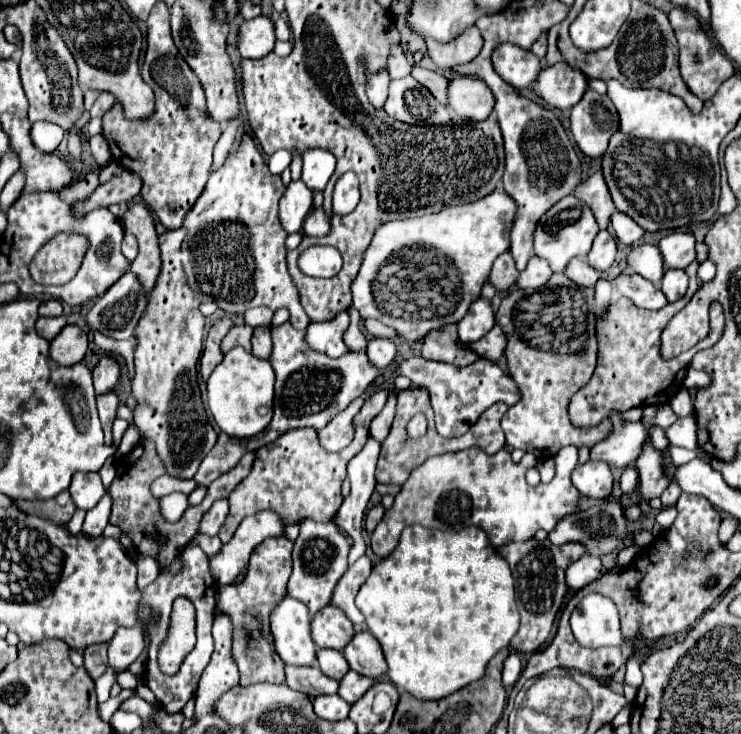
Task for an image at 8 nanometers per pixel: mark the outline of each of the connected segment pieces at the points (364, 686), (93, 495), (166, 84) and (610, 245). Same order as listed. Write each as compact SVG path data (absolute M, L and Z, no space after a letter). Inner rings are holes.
M349 670L341 680L339 680L339 696L343 700L347 700L349 704L357 702L357 698L361 698L369 688L371 688L373 680L371 678L365 678L353 670Z
M77 472L73 476L69 492L73 496L75 506L87 512L87 510L95 508L97 502L103 498L105 486L103 486L97 472Z
M161 2L153 6L147 20L147 54L141 76L155 92L155 116L141 124L127 122L121 104L115 104L103 116L101 134L109 142L115 162L143 180L141 196L159 222L167 230L177 230L207 184L213 148L223 130L217 122L209 120L201 82L173 44L169 8ZM115 150L121 154L115 154Z
M601 230L593 242L593 248L591 252L587 254L587 262L599 270L599 272L605 272L613 260L615 260L615 252L617 252L617 242L615 238L607 232L607 230Z

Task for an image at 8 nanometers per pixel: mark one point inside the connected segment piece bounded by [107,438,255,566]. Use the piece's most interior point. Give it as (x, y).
(135, 510)

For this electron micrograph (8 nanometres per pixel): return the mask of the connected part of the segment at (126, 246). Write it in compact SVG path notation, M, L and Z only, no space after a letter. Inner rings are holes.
M125 234L125 238L123 238L123 256L127 260L135 260L135 256L137 256L137 240L133 234Z

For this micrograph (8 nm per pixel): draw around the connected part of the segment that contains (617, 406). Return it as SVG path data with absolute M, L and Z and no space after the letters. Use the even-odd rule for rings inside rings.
M699 262L689 264L685 268L689 276L689 288L687 294L677 300L675 304L667 304L657 312L651 310L641 310L637 308L631 300L619 298L607 306L607 314L597 320L595 324L595 336L597 336L597 368L593 378L585 388L573 394L573 400L569 400L569 416L573 420L573 426L583 428L583 426L597 426L603 418L609 416L609 412L625 412L637 406L659 406L671 402L671 398L679 392L683 386L683 378L687 374L687 366L691 358L703 350L711 348L717 344L717 340L723 334L723 310L721 304L713 304L713 316L711 316L711 326L709 334L705 340L701 340L697 346L691 350L679 354L677 358L665 360L661 356L661 332L665 330L667 322L689 302L689 298L697 292L699 288L699 278L697 278L697 266Z

